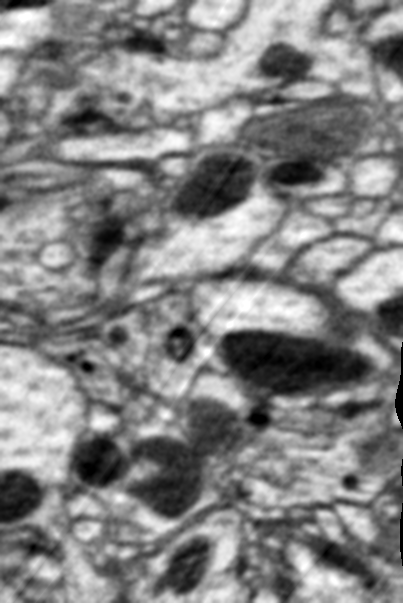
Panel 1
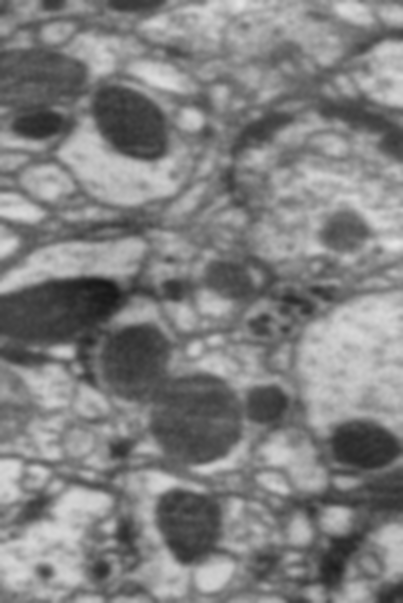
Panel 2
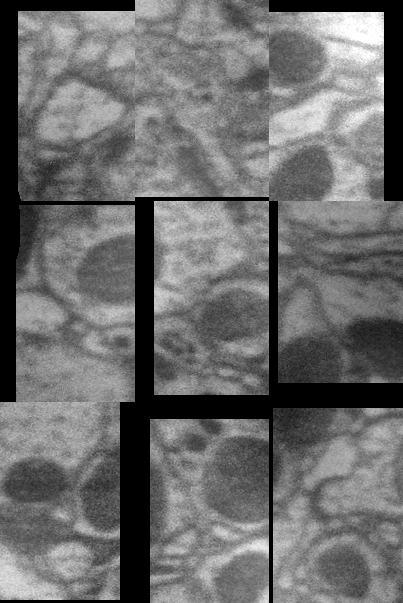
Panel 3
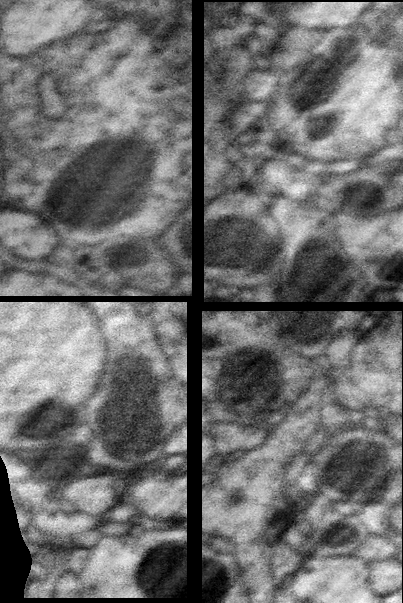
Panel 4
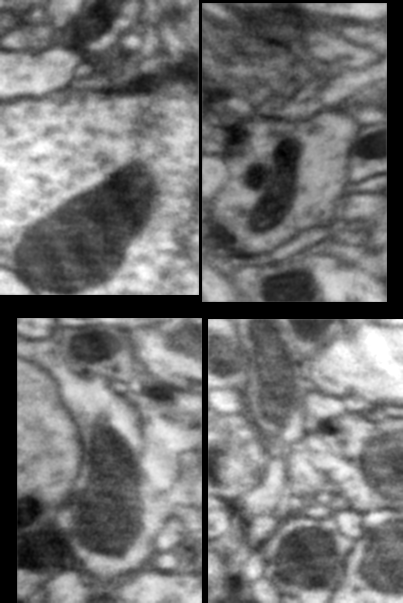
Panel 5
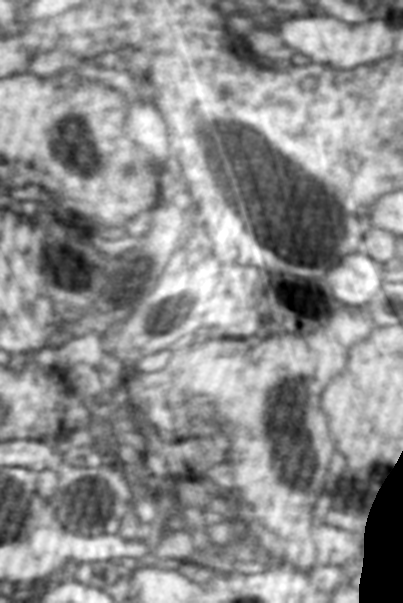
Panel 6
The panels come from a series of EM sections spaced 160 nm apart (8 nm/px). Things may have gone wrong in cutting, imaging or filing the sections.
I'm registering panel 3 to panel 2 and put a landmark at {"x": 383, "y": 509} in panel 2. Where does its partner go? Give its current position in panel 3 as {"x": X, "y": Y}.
{"x": 22, "y": 542}

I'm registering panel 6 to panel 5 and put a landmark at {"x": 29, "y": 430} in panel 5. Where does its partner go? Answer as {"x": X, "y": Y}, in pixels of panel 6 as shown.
{"x": 373, "y": 393}

